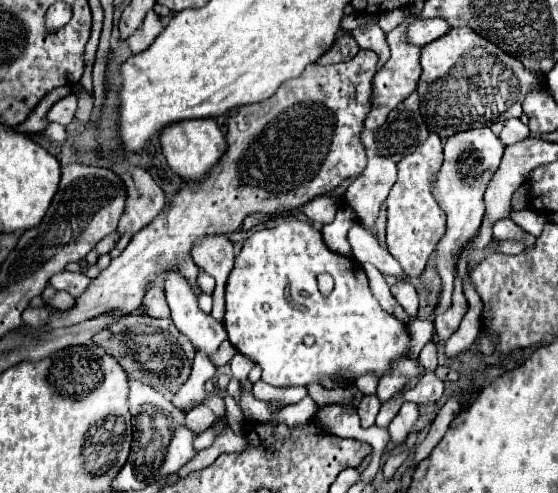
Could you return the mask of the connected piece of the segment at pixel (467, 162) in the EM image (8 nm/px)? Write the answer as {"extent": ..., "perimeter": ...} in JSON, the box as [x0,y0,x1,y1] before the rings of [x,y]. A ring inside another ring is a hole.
{"extent":[431,128,505,318],"perimeter":[[[479,128],[479,130],[459,132],[459,134],[447,138],[443,150],[445,150],[445,160],[443,160],[443,166],[435,180],[435,198],[439,200],[441,208],[447,214],[447,232],[439,240],[435,254],[433,254],[435,268],[437,268],[437,272],[441,276],[441,284],[443,284],[439,302],[431,314],[433,318],[451,308],[453,282],[455,282],[455,254],[477,234],[477,230],[481,226],[481,218],[485,212],[483,194],[501,162],[505,146],[499,140],[499,136],[495,136],[489,128]]]}

